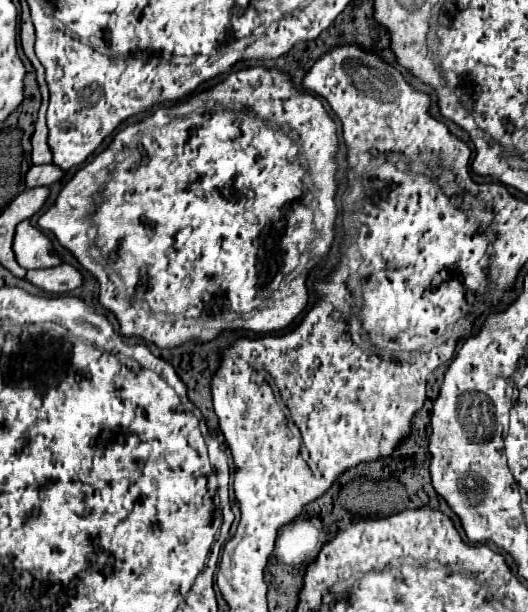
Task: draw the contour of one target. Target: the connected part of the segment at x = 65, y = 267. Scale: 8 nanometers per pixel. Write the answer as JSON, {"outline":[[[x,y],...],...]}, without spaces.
{"outline":[[[60,264],[46,270],[28,270],[24,278],[50,294],[66,294],[82,286],[82,274],[70,264]]]}

